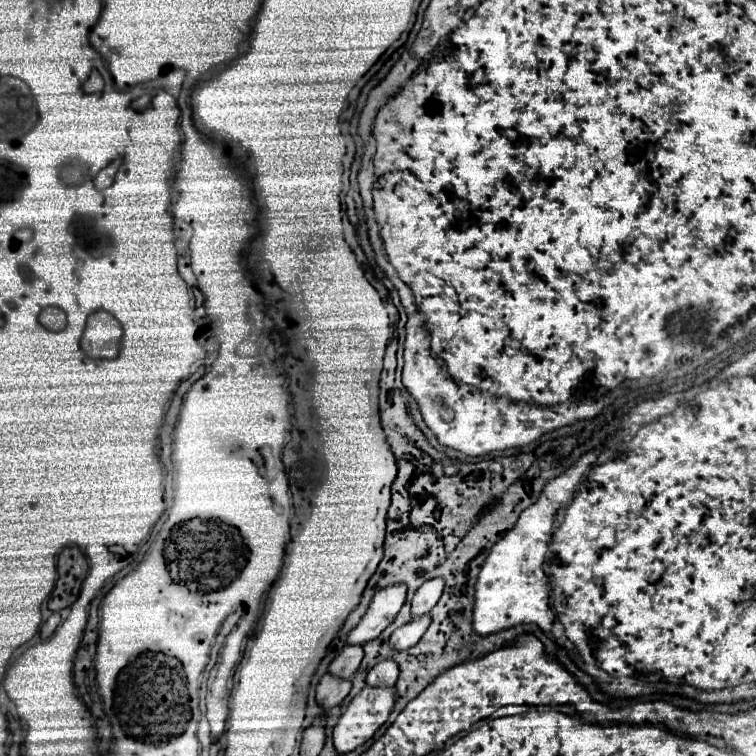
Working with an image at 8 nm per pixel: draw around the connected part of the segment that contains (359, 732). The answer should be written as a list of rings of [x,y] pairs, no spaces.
[[[364,687],[348,705],[348,709],[340,715],[332,741],[334,749],[340,755],[354,751],[364,745],[374,733],[386,723],[392,707],[394,707],[394,689],[374,689]]]

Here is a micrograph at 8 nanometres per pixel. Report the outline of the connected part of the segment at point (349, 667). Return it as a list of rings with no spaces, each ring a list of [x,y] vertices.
[[[346,645],[340,651],[340,655],[330,663],[328,673],[334,677],[340,677],[340,679],[350,679],[356,673],[356,669],[360,667],[362,657],[364,657],[364,651],[360,645]]]

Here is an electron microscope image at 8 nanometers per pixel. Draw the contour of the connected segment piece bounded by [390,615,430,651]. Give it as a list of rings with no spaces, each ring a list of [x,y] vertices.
[[[422,615],[420,619],[414,619],[406,625],[402,625],[400,629],[396,629],[390,637],[390,647],[396,651],[404,651],[410,649],[412,645],[416,645],[420,641],[420,637],[424,635],[424,631],[430,625],[430,615]]]

